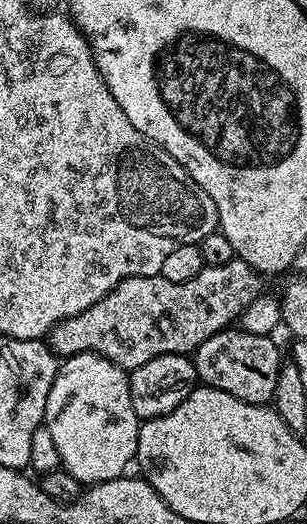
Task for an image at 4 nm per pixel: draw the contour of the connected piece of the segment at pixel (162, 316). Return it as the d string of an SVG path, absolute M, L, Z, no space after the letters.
M237 257L230 264L205 266L194 280L182 284L170 284L159 274L134 276L118 283L86 312L59 322L46 341L61 359L94 353L131 372L159 354L191 355L210 335L229 329L243 308L265 293L264 282L257 270Z

